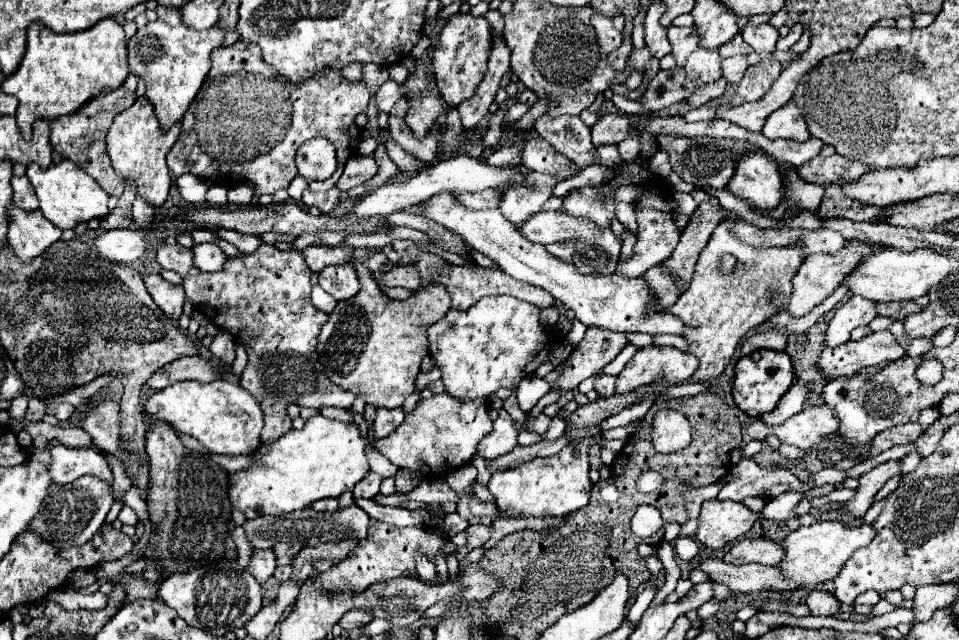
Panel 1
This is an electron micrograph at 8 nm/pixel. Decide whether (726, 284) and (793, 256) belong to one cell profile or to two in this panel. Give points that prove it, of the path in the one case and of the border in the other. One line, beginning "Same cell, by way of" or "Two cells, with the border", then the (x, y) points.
Same cell, by way of (732, 290)

